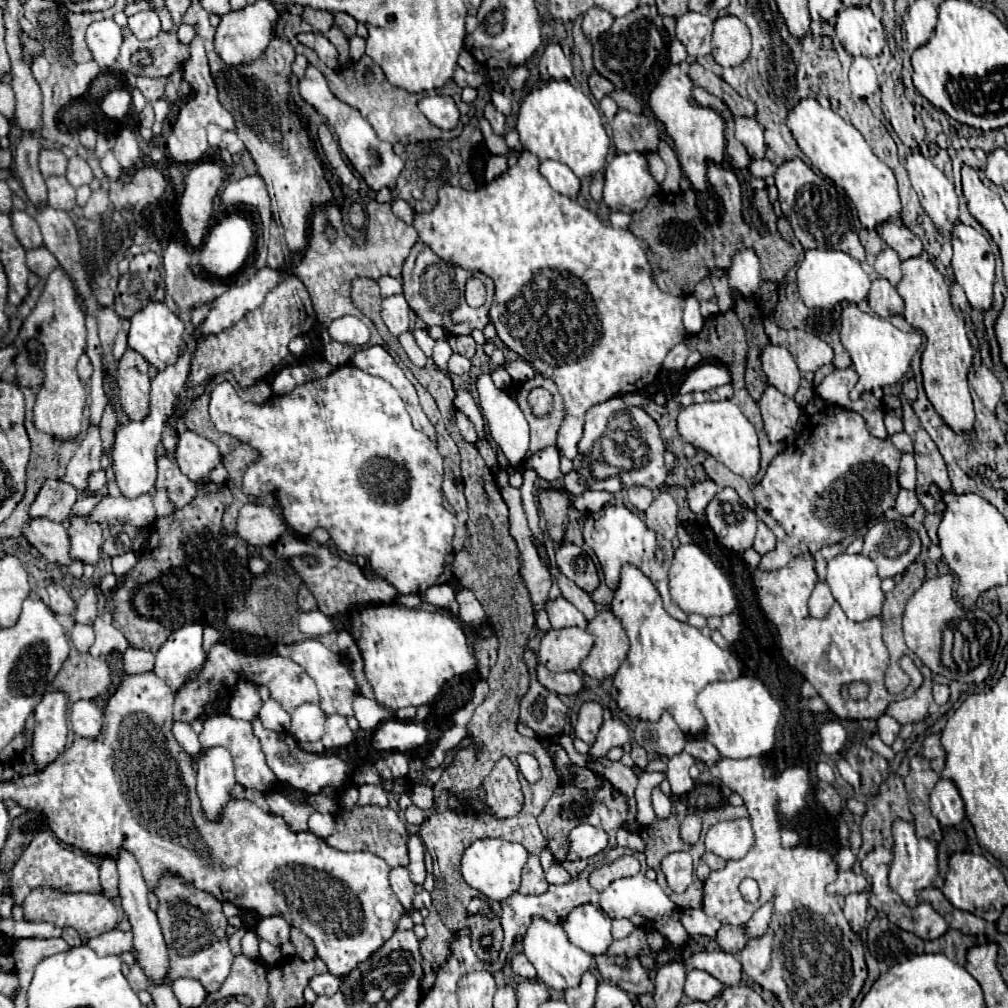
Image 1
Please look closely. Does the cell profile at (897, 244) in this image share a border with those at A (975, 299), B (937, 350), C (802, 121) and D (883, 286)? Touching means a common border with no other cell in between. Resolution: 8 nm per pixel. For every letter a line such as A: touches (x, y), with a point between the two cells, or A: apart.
A: apart
B: touches (913, 257)
C: touches (887, 221)
D: apart

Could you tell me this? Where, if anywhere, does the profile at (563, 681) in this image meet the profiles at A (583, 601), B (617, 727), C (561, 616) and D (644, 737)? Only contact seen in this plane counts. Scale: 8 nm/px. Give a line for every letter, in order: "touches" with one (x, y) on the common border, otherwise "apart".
A: apart
B: apart
C: apart
D: apart

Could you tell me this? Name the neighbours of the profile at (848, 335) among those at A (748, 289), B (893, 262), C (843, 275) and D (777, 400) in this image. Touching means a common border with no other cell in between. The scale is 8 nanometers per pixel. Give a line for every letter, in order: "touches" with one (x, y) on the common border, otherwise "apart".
A: apart
B: apart
C: touches (849, 302)
D: apart

